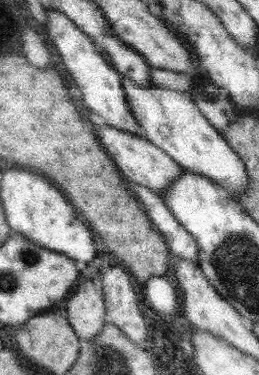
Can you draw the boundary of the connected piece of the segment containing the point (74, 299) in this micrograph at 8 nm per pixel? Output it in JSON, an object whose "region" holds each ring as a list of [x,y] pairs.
{"region":[[[85,280],[75,287],[77,290],[64,299],[65,319],[78,340],[87,340],[95,336],[106,322],[103,293],[91,280]]]}

